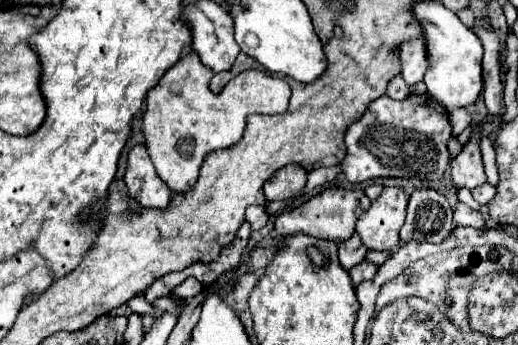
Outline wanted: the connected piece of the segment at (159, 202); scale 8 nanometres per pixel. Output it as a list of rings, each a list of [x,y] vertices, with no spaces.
[[[145,145],[131,147],[127,159],[125,185],[129,189],[131,199],[135,199],[141,207],[165,209],[171,201],[171,189],[155,173]]]

